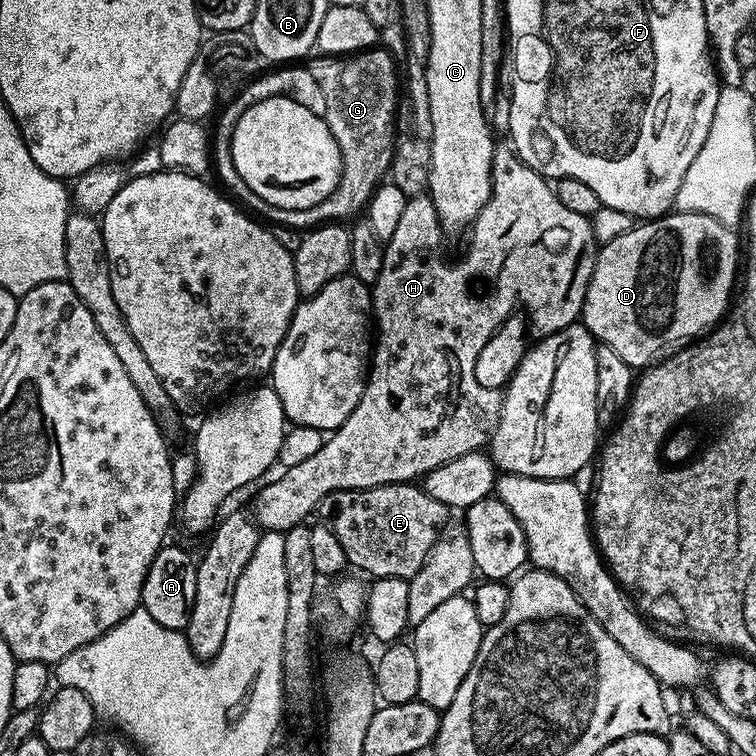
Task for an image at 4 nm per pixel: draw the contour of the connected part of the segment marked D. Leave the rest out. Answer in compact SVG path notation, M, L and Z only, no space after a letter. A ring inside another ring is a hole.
M673 211L671 214L665 214L657 219L637 223L628 232L605 243L597 251L594 274L590 278L584 299L582 323L590 329L599 343L610 346L610 350L614 350L614 354L618 354L618 358L622 358L622 362L629 364L633 370L643 370L660 363L676 349L685 347L689 342L703 337L705 333L715 328L729 311L734 300L734 289L738 284L738 265L742 260L742 244L741 241L740 244L736 241L736 234L733 229L728 228L722 222L718 222L714 217L701 212Z

